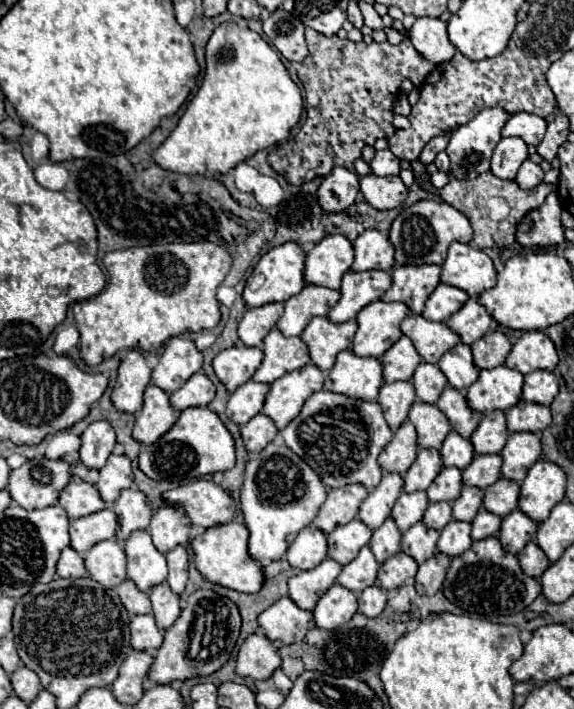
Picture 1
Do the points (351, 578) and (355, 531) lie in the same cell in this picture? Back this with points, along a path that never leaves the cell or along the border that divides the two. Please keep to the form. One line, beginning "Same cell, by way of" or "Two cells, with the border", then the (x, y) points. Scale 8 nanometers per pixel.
Two cells, with the border (344, 566), (347, 565), (347, 563), (353, 561), (353, 559), (357, 557), (359, 551), (365, 545), (369, 545)

